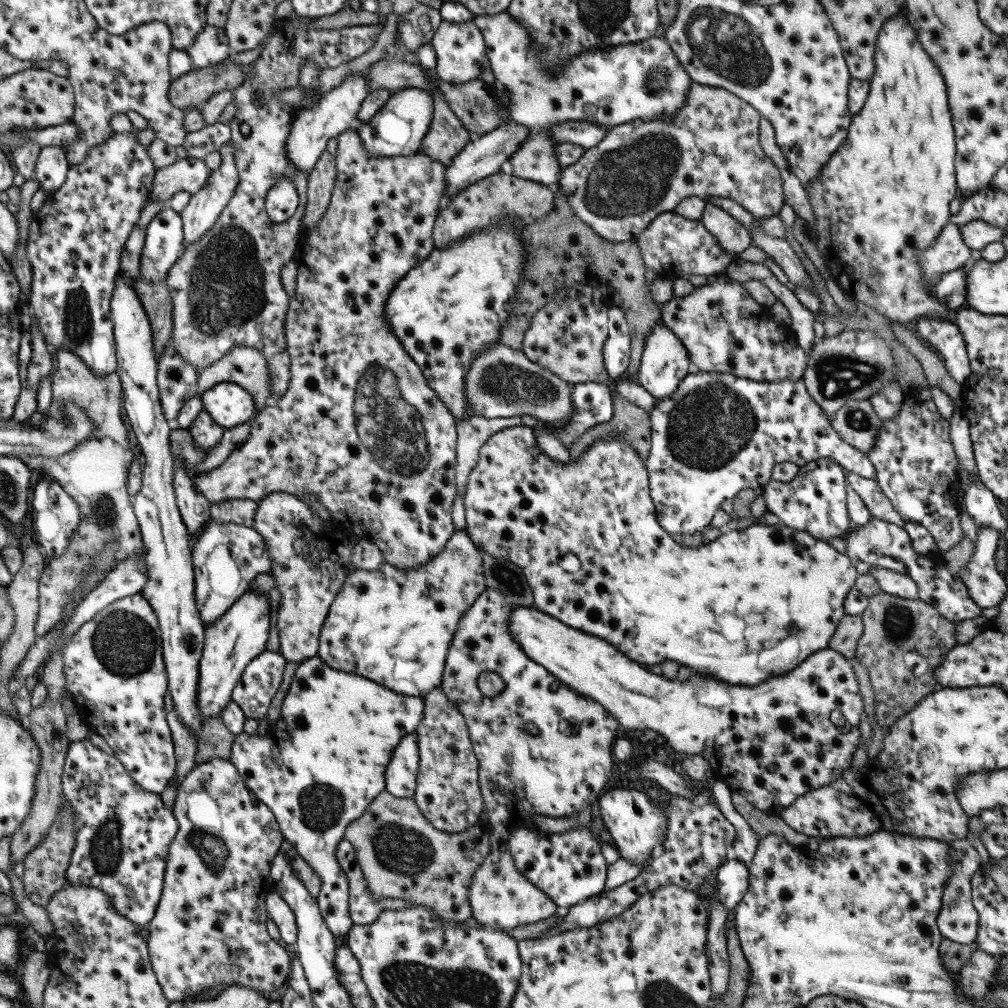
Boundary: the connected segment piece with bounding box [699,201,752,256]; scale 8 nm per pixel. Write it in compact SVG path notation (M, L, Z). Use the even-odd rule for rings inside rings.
M707 201L699 218L703 227L717 239L723 251L738 254L751 246L751 236L736 219Z

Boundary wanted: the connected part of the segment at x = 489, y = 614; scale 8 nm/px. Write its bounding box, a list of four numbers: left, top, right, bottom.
[440,588,620,931]

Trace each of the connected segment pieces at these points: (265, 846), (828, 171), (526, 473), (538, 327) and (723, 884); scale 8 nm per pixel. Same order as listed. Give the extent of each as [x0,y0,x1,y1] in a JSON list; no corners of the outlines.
[[146,759,290,1002],[804,15,957,325],[463,425,857,686],[521,282,611,386],[713,855,748,910]]

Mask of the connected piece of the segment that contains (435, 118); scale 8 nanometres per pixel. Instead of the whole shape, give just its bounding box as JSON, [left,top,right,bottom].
[418,86,473,163]

